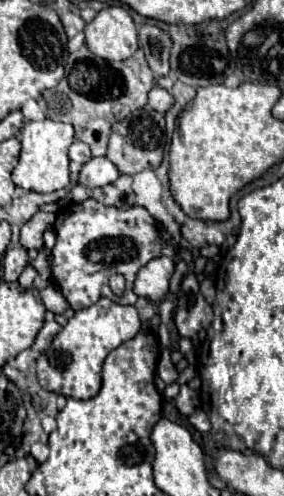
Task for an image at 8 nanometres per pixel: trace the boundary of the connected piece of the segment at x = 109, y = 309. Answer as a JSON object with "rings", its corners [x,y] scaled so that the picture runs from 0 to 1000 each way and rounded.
{"rings":[[[363,599],[335,615],[271,627],[194,675],[173,704],[130,724],[130,760],[151,784],[257,800],[320,804],[356,784],[356,740],[370,720],[433,688],[468,683],[496,663],[496,643],[468,615],[419,615]]]}

